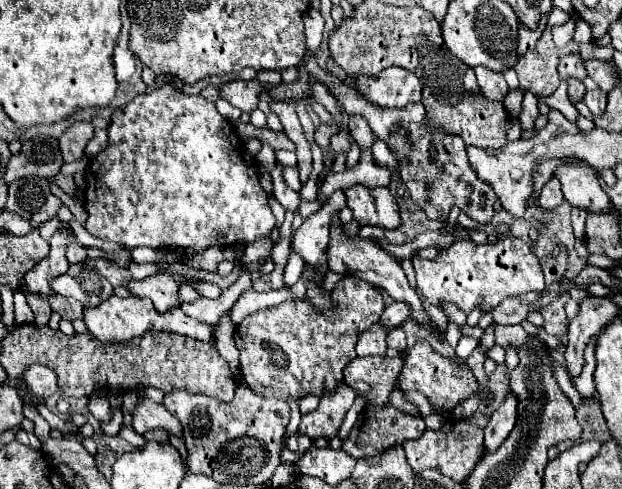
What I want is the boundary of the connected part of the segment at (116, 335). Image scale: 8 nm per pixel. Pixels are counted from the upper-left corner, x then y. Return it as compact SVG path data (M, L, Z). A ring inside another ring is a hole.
M110 297L104 303L100 303L98 307L88 307L88 309L84 309L84 323L86 323L88 331L104 343L130 341L130 339L144 335L146 331L170 331L170 333L194 337L198 341L210 341L210 337L212 337L212 327L202 325L202 323L186 317L180 307L174 307L174 309L160 313L160 311L156 311L156 307L152 305L150 299L140 299L140 297L126 297L126 299Z

